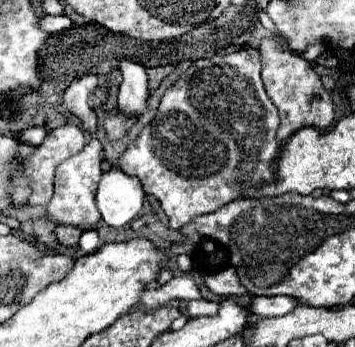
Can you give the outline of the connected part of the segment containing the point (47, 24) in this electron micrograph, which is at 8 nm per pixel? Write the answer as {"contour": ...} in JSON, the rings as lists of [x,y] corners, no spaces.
{"contour":[[[42,16],[40,18],[40,26],[42,30],[46,30],[48,34],[58,34],[66,28],[70,28],[74,22],[68,16]]]}

